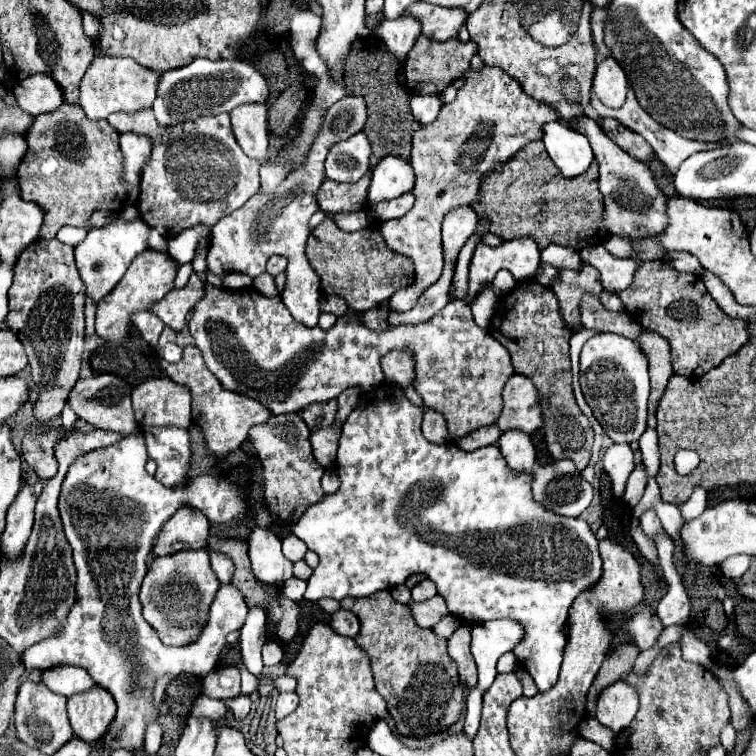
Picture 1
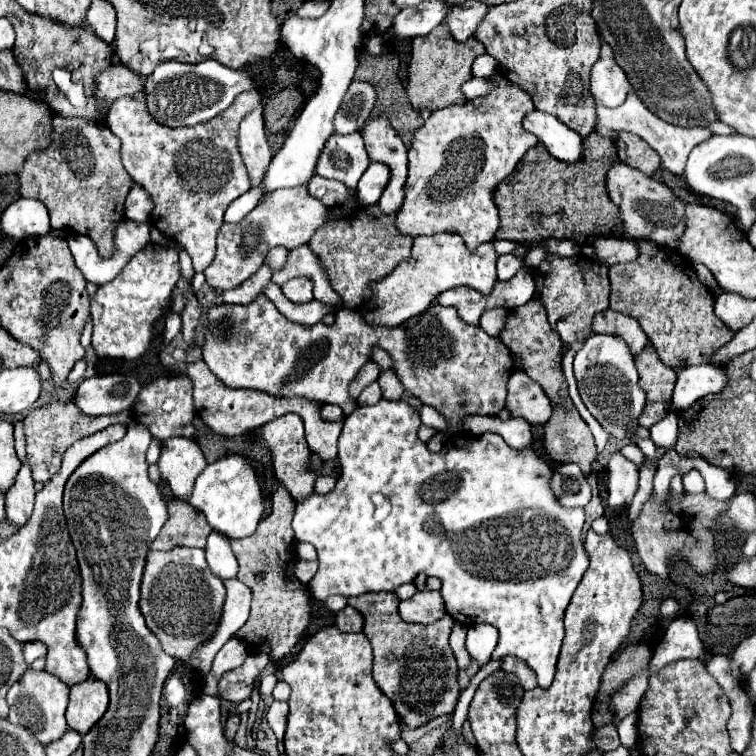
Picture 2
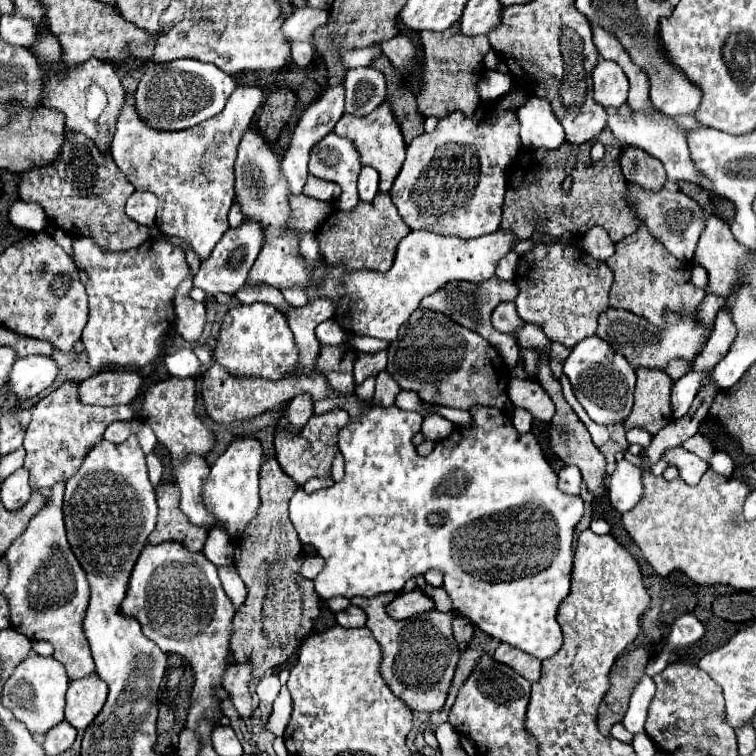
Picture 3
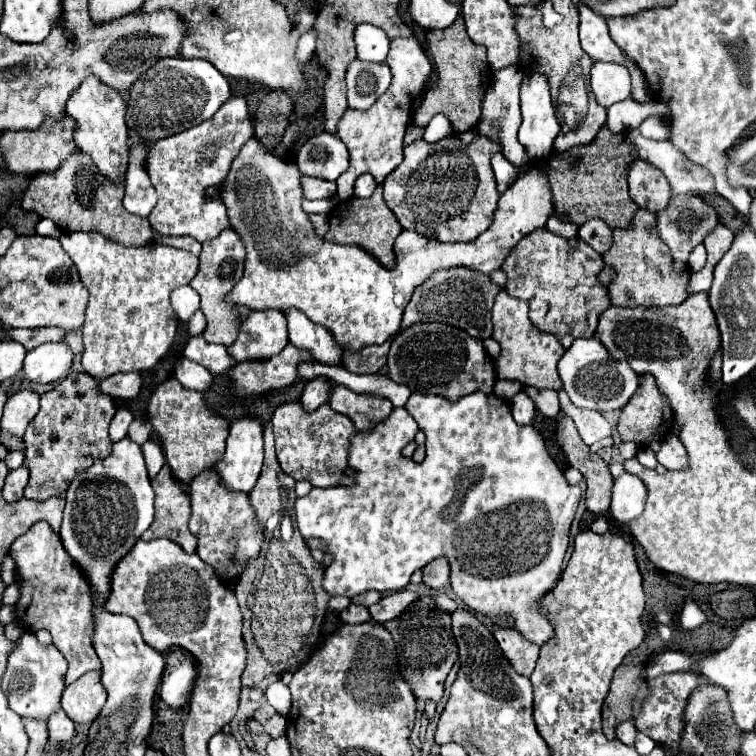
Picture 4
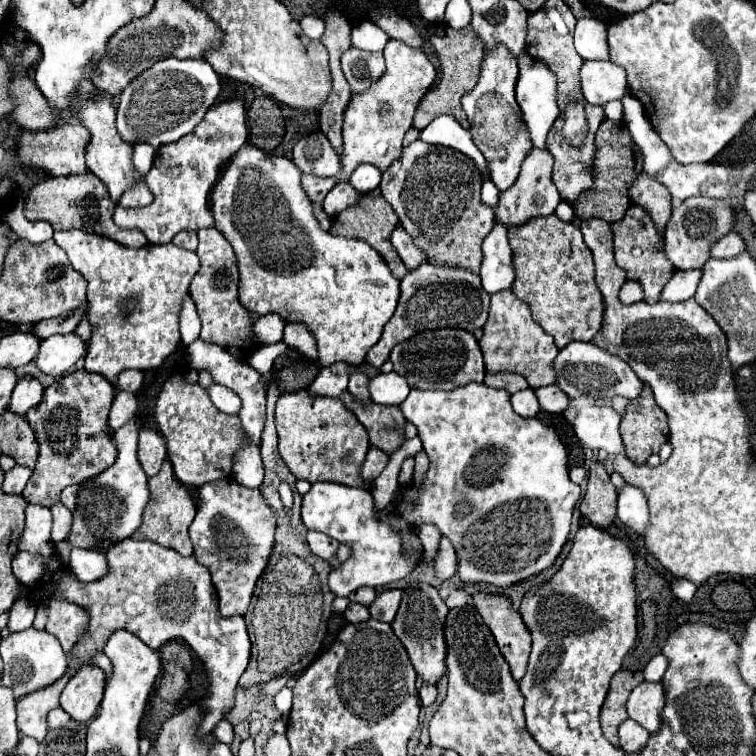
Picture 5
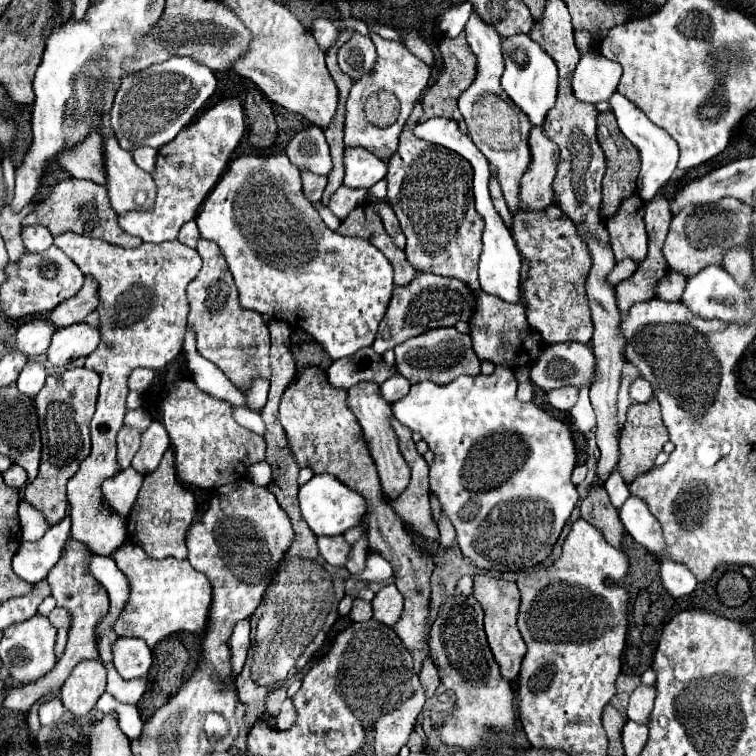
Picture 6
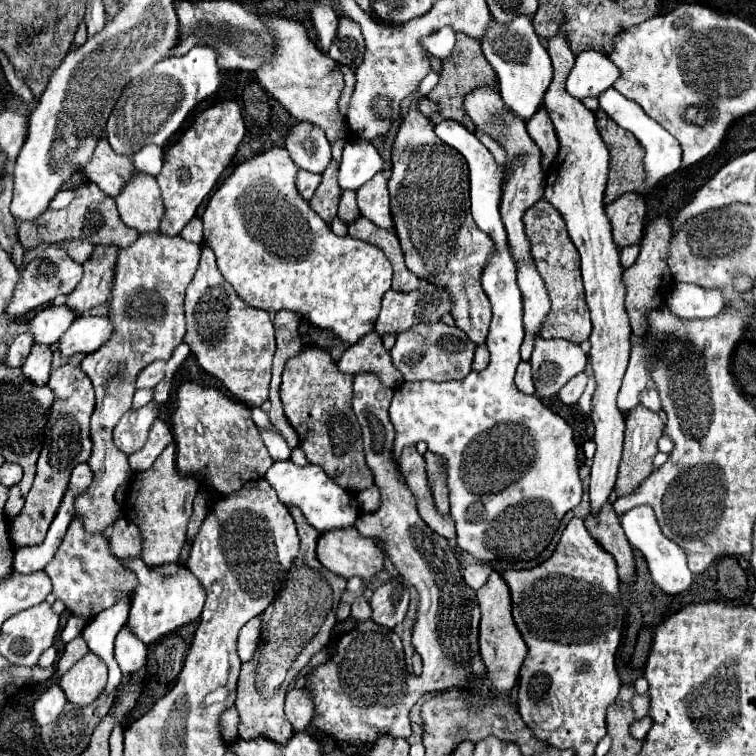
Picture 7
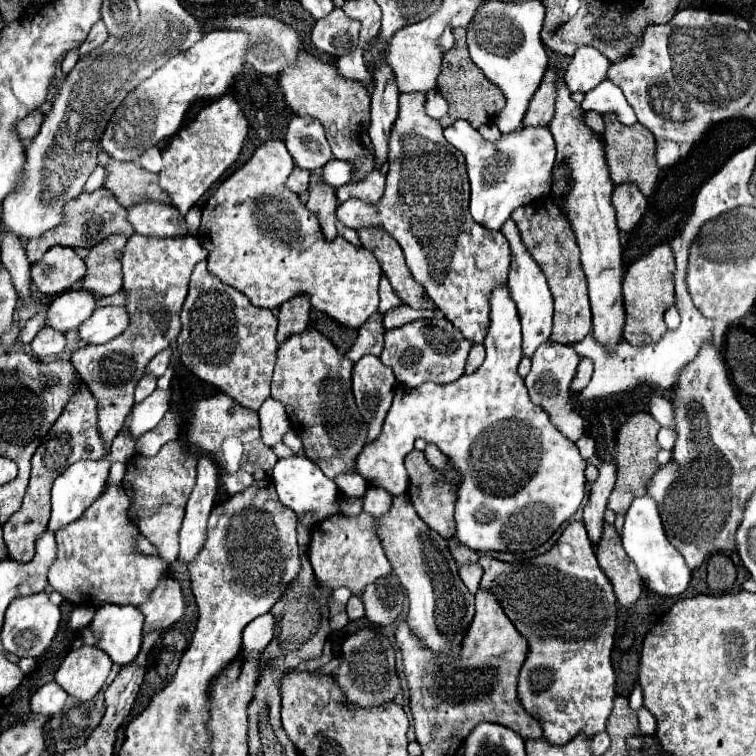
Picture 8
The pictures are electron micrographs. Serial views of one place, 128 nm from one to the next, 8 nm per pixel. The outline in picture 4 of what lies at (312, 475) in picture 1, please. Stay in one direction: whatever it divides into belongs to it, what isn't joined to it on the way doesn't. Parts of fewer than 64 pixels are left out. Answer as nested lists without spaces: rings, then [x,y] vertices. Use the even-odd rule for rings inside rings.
[[[326,376],[308,380],[308,384],[304,386],[304,392],[302,392],[302,398],[300,398],[304,410],[310,412],[310,410],[316,410],[318,406],[326,404],[330,398],[330,390],[332,390],[332,380]]]

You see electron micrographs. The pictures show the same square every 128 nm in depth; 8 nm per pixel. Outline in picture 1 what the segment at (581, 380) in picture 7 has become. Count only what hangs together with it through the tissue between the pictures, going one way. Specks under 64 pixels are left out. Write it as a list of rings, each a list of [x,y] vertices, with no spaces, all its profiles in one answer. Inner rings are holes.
[[[514,374],[504,386],[504,410],[496,420],[496,426],[504,432],[510,428],[520,428],[524,432],[534,432],[542,426],[540,394],[532,382],[520,374]]]

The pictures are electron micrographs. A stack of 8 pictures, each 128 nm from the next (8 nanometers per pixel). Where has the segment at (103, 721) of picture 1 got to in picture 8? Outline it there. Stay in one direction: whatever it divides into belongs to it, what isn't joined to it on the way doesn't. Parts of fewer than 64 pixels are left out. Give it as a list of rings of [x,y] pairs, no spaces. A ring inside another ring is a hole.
[[[80,646],[62,660],[56,682],[74,698],[90,700],[104,686],[112,668],[112,660],[96,646]]]

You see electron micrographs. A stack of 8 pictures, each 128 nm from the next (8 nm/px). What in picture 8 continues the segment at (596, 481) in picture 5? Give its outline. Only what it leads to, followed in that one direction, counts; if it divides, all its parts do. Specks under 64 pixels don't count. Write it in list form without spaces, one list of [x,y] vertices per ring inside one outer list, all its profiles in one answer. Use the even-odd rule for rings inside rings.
[[[604,524],[602,540],[596,546],[596,558],[606,578],[612,582],[618,604],[622,608],[632,608],[642,594],[642,580],[634,564],[628,560],[614,526]]]

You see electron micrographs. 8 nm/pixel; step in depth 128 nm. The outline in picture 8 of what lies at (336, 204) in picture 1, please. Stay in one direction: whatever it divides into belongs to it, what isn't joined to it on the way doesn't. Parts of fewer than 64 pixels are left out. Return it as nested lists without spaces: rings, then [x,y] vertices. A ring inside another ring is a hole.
[[[294,168],[292,174],[288,176],[286,180],[286,186],[296,192],[296,194],[304,194],[308,190],[308,178],[310,178],[310,172],[308,170],[300,170],[300,168]]]

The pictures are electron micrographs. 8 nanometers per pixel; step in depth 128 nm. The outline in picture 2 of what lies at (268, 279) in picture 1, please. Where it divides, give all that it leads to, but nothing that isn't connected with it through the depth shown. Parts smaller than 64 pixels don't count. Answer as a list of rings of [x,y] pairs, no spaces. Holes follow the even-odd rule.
[[[270,282],[270,284],[266,286],[264,294],[274,302],[274,306],[276,306],[290,322],[298,322],[298,324],[302,324],[302,326],[306,326],[306,328],[310,328],[310,326],[322,322],[322,318],[324,318],[326,314],[336,314],[336,312],[338,312],[336,306],[322,304],[320,300],[310,300],[310,302],[306,302],[306,304],[294,304],[294,302],[290,302],[290,300],[282,294],[280,286],[274,284],[274,282]]]

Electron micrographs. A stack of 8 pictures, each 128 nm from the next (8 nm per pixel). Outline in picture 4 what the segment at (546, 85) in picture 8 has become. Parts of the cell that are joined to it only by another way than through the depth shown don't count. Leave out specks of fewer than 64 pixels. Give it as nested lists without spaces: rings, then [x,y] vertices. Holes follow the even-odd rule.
[[[250,138],[240,154],[234,158],[230,172],[220,186],[222,202],[228,210],[230,226],[240,234],[244,246],[246,246],[246,260],[244,260],[244,276],[230,292],[228,300],[246,306],[250,310],[280,310],[296,308],[306,314],[308,320],[314,324],[324,326],[332,332],[334,342],[344,352],[360,352],[364,346],[382,344],[392,334],[400,330],[400,320],[404,306],[408,304],[414,286],[420,286],[422,280],[426,280],[432,272],[438,268],[450,268],[450,266],[468,266],[474,270],[480,270],[484,274],[490,274],[492,270],[500,268],[504,258],[508,256],[508,250],[518,244],[518,240],[526,234],[530,234],[536,228],[546,226],[546,220],[552,216],[552,190],[548,190],[548,178],[544,178],[542,170],[520,170],[516,182],[500,194],[500,202],[494,214],[494,222],[488,228],[488,232],[480,234],[476,242],[456,242],[456,244],[442,244],[436,240],[428,240],[418,232],[402,232],[396,238],[396,268],[386,270],[377,259],[358,246],[350,244],[336,244],[328,242],[320,236],[316,236],[312,222],[308,214],[302,208],[302,184],[300,184],[300,170],[296,164],[286,162],[270,152],[264,152],[264,146],[256,138]]]

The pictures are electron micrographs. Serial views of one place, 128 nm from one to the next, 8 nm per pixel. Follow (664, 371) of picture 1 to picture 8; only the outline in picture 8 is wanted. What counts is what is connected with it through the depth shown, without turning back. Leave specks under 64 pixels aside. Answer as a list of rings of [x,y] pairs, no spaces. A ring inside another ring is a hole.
[[[638,412],[634,416],[630,416],[618,430],[618,436],[616,436],[616,484],[614,484],[614,490],[608,500],[608,508],[614,514],[626,514],[632,500],[636,496],[646,494],[648,482],[658,472],[658,468],[660,468],[660,464],[656,460],[656,456],[660,452],[660,446],[656,440],[658,430],[660,430],[660,424],[648,412]]]

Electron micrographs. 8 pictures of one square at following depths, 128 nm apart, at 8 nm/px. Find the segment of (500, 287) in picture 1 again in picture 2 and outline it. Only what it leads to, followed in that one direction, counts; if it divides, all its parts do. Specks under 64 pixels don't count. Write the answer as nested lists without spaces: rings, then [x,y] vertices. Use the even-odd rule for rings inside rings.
[[[514,254],[498,256],[498,280],[510,280],[522,268],[524,268],[524,260],[522,258],[516,258]]]

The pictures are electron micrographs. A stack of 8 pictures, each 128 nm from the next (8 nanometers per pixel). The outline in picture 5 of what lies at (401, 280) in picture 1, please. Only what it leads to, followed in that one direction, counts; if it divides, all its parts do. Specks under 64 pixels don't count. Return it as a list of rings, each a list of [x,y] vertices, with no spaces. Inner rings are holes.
[[[364,194],[358,204],[346,208],[342,214],[338,214],[338,216],[334,218],[334,224],[332,224],[330,232],[336,234],[336,236],[366,240],[366,242],[386,260],[386,264],[388,264],[388,268],[390,268],[390,272],[392,272],[392,276],[394,276],[396,280],[402,280],[402,278],[408,274],[408,268],[404,266],[404,262],[400,260],[400,256],[396,254],[396,250],[394,250],[392,244],[390,244],[390,232],[394,230],[396,224],[398,224],[398,218],[396,218],[392,206],[384,200],[384,196],[372,198],[372,196]]]

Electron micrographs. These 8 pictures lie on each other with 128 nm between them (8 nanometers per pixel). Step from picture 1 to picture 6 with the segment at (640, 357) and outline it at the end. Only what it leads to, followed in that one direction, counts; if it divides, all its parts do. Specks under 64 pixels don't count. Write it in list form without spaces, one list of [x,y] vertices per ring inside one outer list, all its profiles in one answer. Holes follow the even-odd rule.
[[[548,344],[530,366],[532,382],[550,392],[562,386],[584,386],[594,374],[594,354],[586,344]],[[636,378],[636,382],[630,386],[630,396],[634,398],[634,402],[650,402],[652,400],[652,388],[650,382],[646,382],[644,378]]]

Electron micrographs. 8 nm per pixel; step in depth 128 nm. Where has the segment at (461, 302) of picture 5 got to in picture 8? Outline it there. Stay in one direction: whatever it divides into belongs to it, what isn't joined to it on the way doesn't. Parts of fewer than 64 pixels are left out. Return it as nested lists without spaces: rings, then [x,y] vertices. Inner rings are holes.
[[[382,274],[382,278],[380,278],[380,312],[384,314],[386,310],[390,310],[394,306],[400,306],[400,304],[402,304],[400,298],[394,294],[388,278]]]

